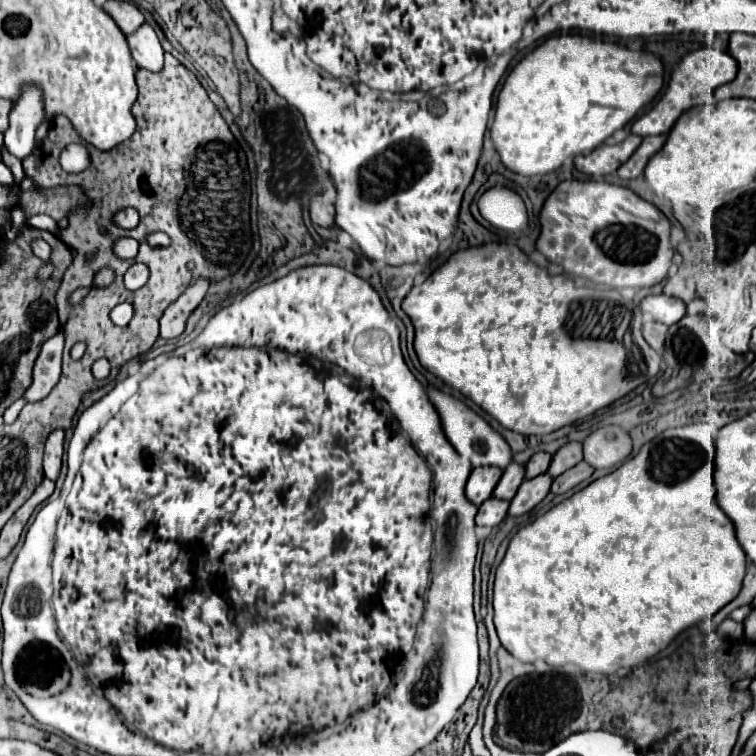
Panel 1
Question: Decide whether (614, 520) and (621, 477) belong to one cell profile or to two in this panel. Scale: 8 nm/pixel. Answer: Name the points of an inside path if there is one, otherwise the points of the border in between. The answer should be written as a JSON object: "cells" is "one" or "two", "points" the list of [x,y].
{"cells":"one","points":[[617,499]]}

